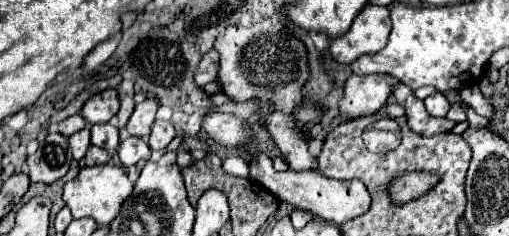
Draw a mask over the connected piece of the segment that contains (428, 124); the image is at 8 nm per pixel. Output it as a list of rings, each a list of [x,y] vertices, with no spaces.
[[[399,83],[393,91],[397,103],[405,109],[405,117],[409,121],[409,127],[417,133],[417,135],[425,135],[425,137],[433,137],[437,133],[445,133],[453,129],[453,121],[447,119],[435,119],[427,113],[425,105],[421,99],[417,99],[413,95],[413,91],[409,87],[405,87],[403,83]]]

